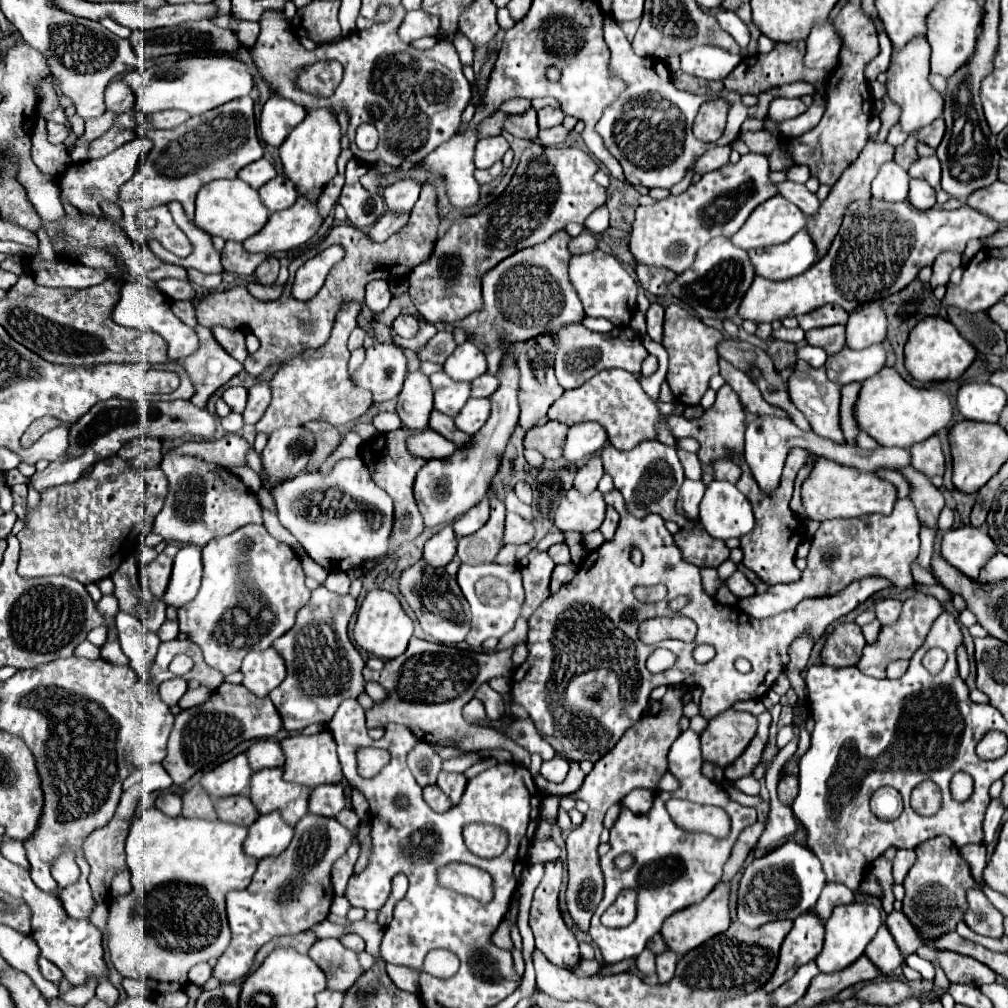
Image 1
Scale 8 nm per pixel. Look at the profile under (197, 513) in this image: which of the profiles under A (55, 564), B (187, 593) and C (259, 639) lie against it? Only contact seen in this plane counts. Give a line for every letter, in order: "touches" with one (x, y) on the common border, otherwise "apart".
A: touches (165, 496)
B: touches (192, 544)
C: touches (231, 531)

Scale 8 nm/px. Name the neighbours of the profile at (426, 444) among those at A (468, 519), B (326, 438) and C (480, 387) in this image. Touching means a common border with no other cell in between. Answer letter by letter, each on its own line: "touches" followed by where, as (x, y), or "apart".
A: apart
B: apart
C: apart

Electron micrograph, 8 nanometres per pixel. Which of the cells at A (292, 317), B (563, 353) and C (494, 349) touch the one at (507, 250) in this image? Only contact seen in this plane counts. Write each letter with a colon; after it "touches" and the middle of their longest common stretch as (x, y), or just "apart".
A: touches (424, 259)
B: apart
C: touches (496, 265)

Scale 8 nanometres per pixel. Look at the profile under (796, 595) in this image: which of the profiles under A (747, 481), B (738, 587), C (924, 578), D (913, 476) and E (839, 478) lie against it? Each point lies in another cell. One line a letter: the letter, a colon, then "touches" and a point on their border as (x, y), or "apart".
A: touches (787, 582)
B: touches (746, 597)
C: touches (911, 572)
D: touches (915, 509)
E: touches (862, 515)

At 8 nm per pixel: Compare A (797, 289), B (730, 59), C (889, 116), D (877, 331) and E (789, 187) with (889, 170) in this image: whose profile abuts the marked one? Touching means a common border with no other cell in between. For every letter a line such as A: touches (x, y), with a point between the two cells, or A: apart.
A: touches (887, 201)
B: apart
C: apart
D: apart
E: apart

